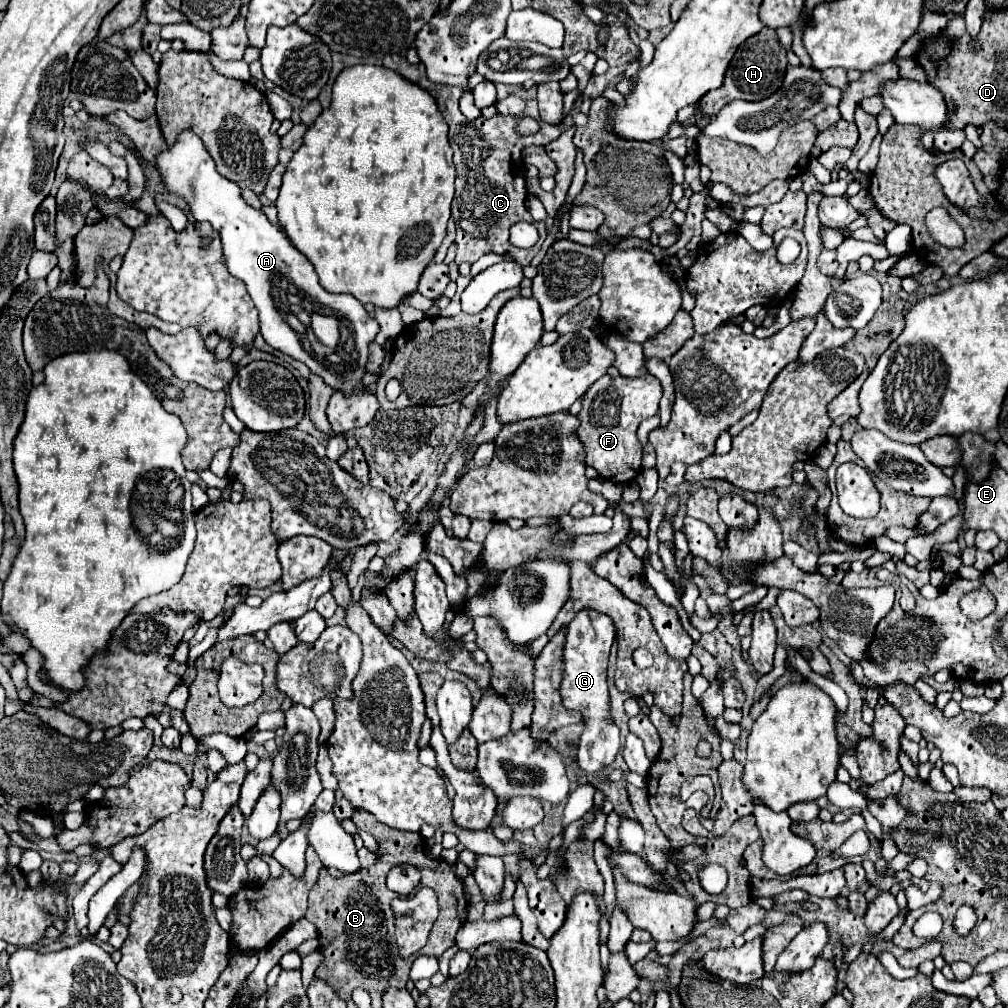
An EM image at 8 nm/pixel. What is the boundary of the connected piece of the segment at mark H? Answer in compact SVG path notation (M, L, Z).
M764 27L760 33L746 39L738 47L738 51L736 51L736 55L734 55L734 59L726 71L724 85L720 89L706 93L700 99L700 103L698 103L700 113L708 115L708 117L716 117L716 113L726 103L730 103L734 99L766 99L766 97L770 97L770 93L776 93L780 89L782 77L786 75L786 67L788 67L786 49L780 45L776 31Z

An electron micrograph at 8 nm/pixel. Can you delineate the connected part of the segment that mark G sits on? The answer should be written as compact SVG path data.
M580 611L568 625L566 647L564 647L564 679L560 687L562 705L566 709L578 709L584 715L584 733L578 747L578 765L586 773L598 775L608 767L620 747L620 729L610 719L610 699L606 685L608 655L614 643L614 623L610 617L598 611Z

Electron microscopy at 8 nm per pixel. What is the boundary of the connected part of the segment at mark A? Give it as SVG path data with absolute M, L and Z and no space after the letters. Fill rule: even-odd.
M184 131L178 137L176 145L158 157L158 173L162 175L168 191L180 195L186 201L186 205L192 209L192 215L196 221L208 221L208 223L212 223L212 227L216 231L220 231L220 237L224 241L224 257L226 257L228 271L236 279L244 281L248 295L256 303L256 309L260 311L260 335L264 337L264 341L270 347L290 355L292 359L302 361L304 365L308 365L310 373L322 377L322 381L326 385L330 385L334 391L340 391L348 397L354 391L354 387L362 381L364 367L366 367L368 355L370 355L368 343L372 343L379 332L379 324L376 319L368 319L366 309L352 295L332 295L318 283L318 275L316 275L314 267L310 265L310 261L306 261L306 257L302 257L290 245L286 235L278 227L274 227L262 211L252 209L240 197L240 187L236 183L218 175L214 161L208 155L208 151L204 149L198 135L194 135L192 131ZM288 283L294 285L298 291L304 291L306 295L310 295L320 305L330 307L338 313L344 313L344 317L348 317L350 323L354 325L354 343L356 343L358 361L356 361L356 367L352 371L348 371L344 377L330 371L320 361L316 361L312 355L308 355L308 352L299 344L301 341L296 336L297 333L286 323L286 317L282 317L282 313L278 311L274 295L280 293L282 287Z

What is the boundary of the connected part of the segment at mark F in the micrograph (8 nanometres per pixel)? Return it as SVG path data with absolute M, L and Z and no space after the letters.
M654 375L644 377L600 377L582 401L578 437L586 449L586 465L594 467L598 475L612 483L628 483L640 473L642 443L636 437L640 421L658 413L658 403L662 399L662 387Z

